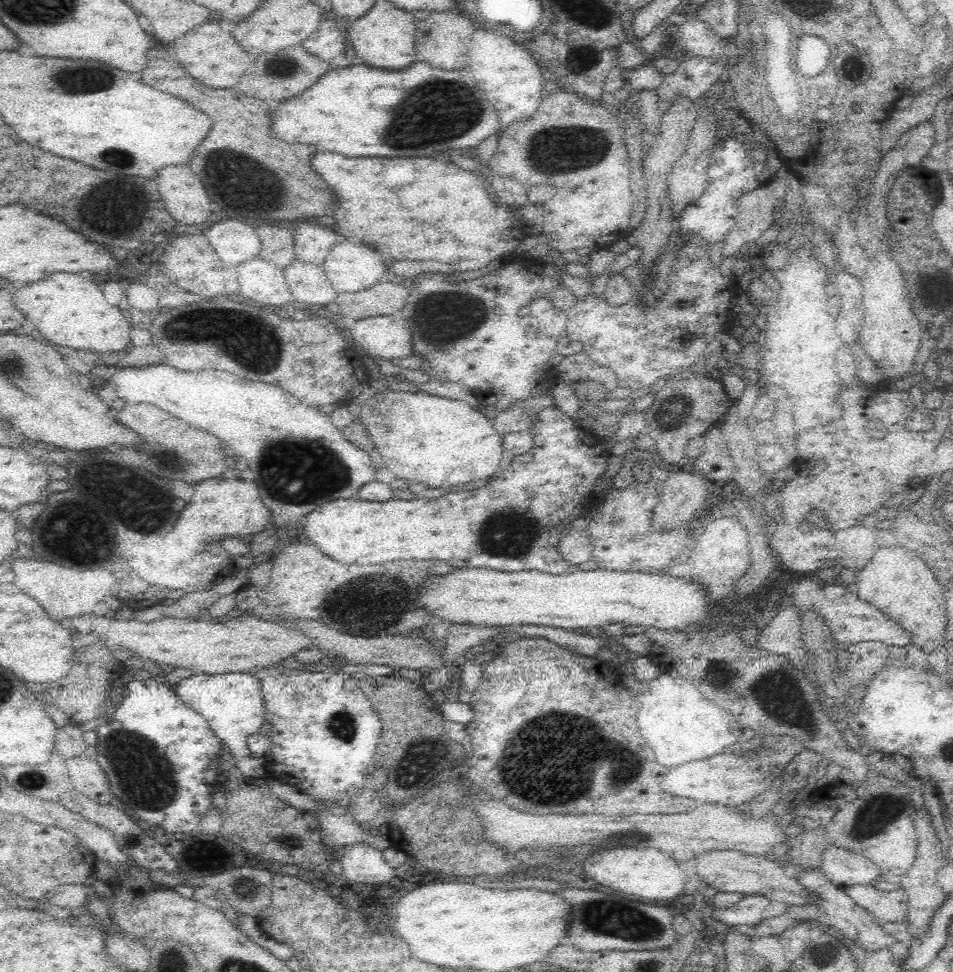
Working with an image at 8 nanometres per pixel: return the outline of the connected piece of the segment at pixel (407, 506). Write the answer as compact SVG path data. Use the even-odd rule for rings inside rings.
M554 404L536 414L536 422L529 432L532 450L511 458L510 468L500 472L488 486L446 494L436 502L336 500L306 516L304 534L326 556L344 564L380 566L408 560L410 556L416 560L438 558L458 568L569 572L573 567L558 553L558 542L572 521L583 516L584 504L604 478L608 448L593 431L576 423ZM404 550L410 554L404 554Z

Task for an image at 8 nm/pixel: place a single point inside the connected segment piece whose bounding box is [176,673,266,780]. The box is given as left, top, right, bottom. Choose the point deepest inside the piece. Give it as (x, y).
(231, 703)

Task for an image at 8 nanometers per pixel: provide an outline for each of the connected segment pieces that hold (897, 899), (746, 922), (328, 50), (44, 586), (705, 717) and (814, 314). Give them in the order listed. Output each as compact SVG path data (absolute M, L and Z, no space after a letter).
M852 884L844 892L856 903L866 909L878 922L906 922L908 908L907 894L902 886L896 890L874 889L871 885Z
M763 894L746 895L742 900L728 909L720 909L713 917L730 928L755 928L764 917L762 913L771 903Z
M322 20L320 28L302 44L310 54L320 56L322 60L334 60L342 56L346 48L346 40L340 28L336 26L336 22L330 22L330 20Z
M14 560L12 566L14 572L14 584L24 590L24 594L36 598L40 606L50 614L52 620L62 618L74 618L80 614L90 612L98 602L104 600L108 590L115 585L114 576L108 570L70 570L56 566L52 562L36 562L36 560Z
M662 674L656 682L648 682L644 702L638 702L638 725L642 738L656 752L660 766L680 766L690 760L702 760L722 752L738 740L740 728L732 714L706 700L690 680Z
M810 243L805 248L797 248L789 261L772 273L779 282L779 292L772 306L764 309L767 313L766 328L762 339L762 368L764 376L772 382L782 386L790 400L794 402L794 428L798 432L808 431L814 426L830 424L842 416L840 406L840 376L834 372L834 356L838 352L836 340L838 334L832 336L832 318L828 314L828 294L824 290L828 270L820 265L816 256L810 253Z

